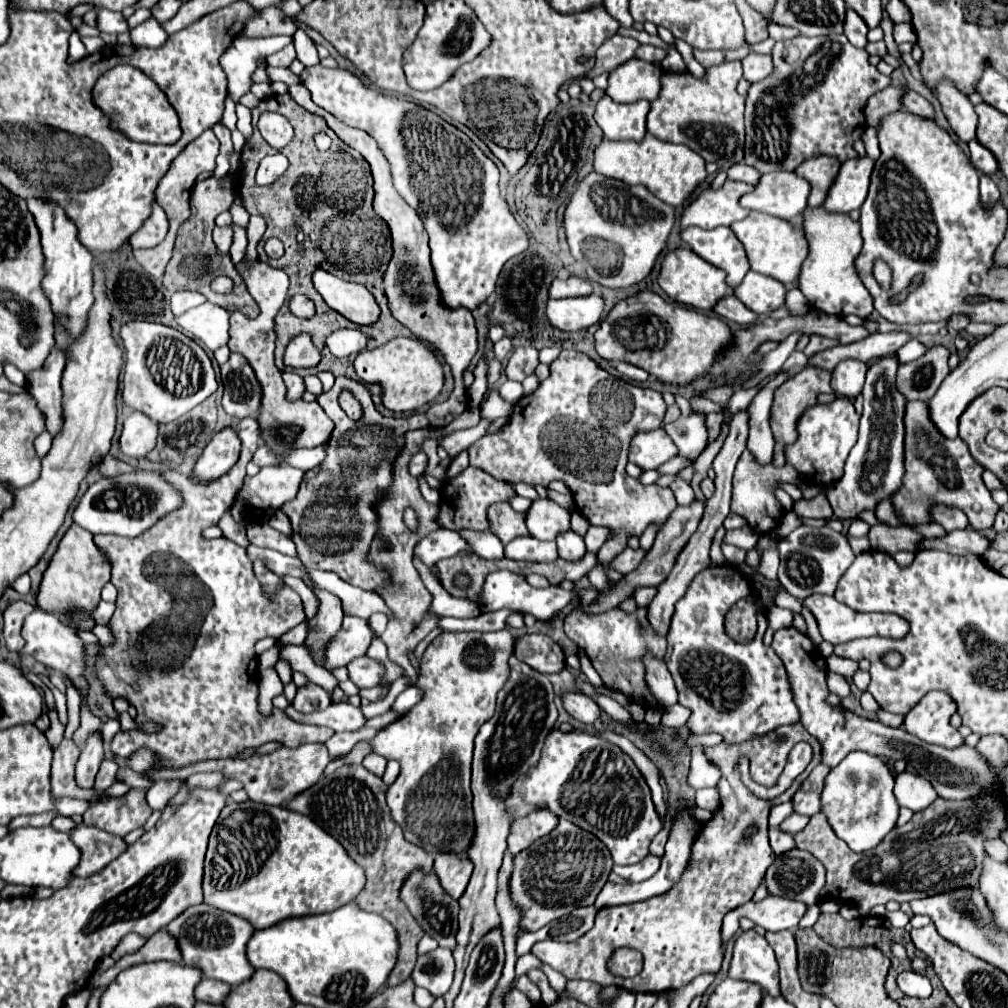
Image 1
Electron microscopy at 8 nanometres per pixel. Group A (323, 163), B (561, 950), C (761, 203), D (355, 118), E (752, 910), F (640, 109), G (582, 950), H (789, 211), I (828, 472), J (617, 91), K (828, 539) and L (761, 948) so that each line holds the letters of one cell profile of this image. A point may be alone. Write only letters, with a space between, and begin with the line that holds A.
A
B G
C H
D
E
F
I
J
K
L

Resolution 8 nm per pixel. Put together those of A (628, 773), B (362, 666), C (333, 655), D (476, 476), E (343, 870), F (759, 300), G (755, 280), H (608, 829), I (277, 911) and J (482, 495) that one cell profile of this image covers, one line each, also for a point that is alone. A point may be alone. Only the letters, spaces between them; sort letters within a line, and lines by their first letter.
A H
B
C
D J
E I
F G

